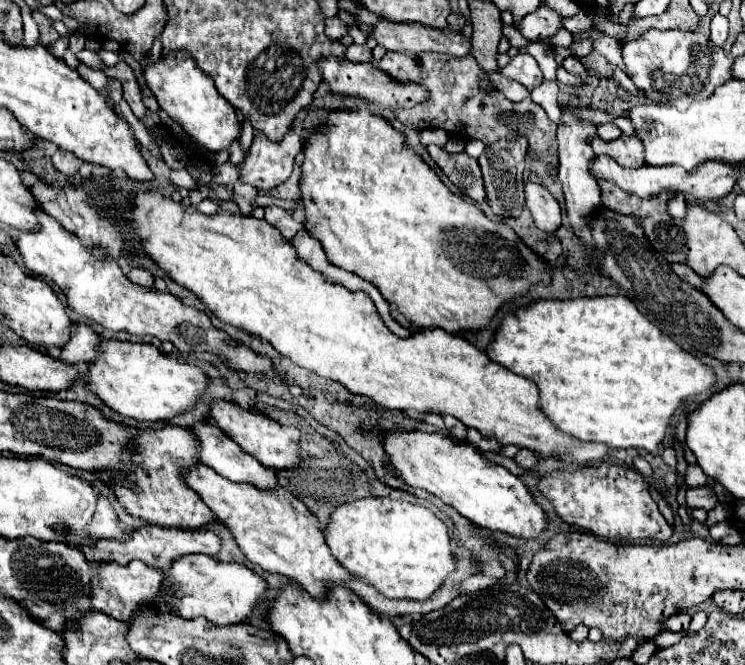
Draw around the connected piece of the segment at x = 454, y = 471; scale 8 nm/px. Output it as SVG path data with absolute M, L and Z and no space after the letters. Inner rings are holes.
M389 433L385 437L385 451L389 453L389 465L393 467L399 479L409 483L411 487L421 487L437 495L443 503L455 507L463 517L467 517L471 523L479 527L485 527L489 531L501 531L513 537L537 539L549 525L549 517L545 515L543 507L535 501L535 497L529 493L529 487L509 469L481 457L481 453L469 443L455 443L449 437L437 433Z

